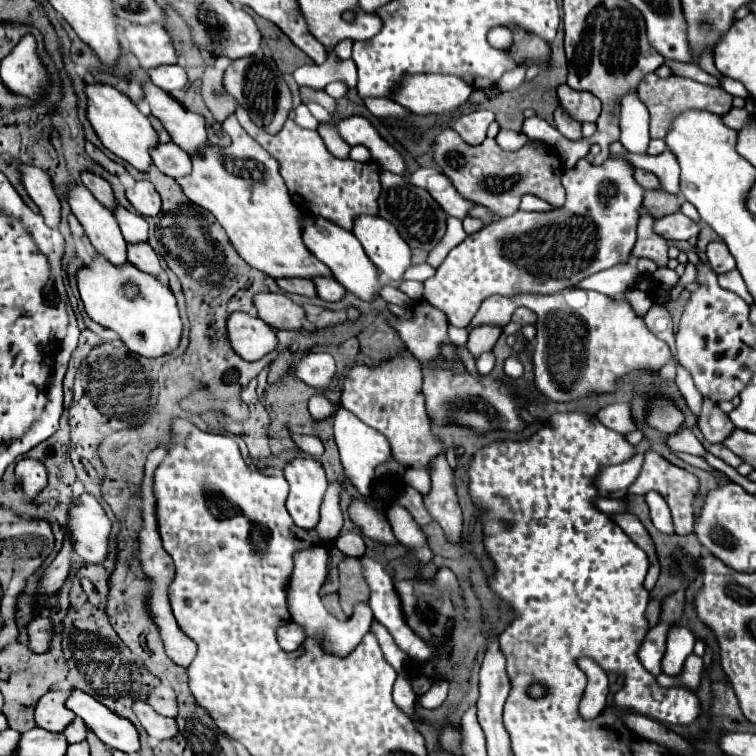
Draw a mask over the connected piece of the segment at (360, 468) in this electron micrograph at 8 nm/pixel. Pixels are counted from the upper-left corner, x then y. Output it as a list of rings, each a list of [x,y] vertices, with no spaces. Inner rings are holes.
[[[347,409],[337,411],[333,429],[335,429],[335,443],[337,443],[339,453],[341,453],[341,467],[343,467],[343,473],[345,473],[345,481],[349,485],[353,485],[357,489],[357,493],[367,497],[373,491],[375,467],[391,457],[389,441],[377,429],[365,425],[361,419],[357,419]]]

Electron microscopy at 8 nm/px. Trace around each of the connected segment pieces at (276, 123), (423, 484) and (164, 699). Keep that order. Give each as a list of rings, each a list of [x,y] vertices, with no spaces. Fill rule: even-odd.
[[[245,57],[245,59],[231,61],[229,69],[225,71],[223,85],[227,93],[249,113],[255,125],[259,125],[271,135],[281,131],[281,125],[287,121],[291,113],[291,91],[285,85],[283,75],[277,69],[275,61],[265,57]]]
[[[409,469],[405,479],[411,487],[415,487],[419,493],[429,493],[429,471],[427,469]]]
[[[159,685],[147,693],[147,703],[163,717],[175,717],[177,715],[177,703],[175,703],[175,691],[169,685]]]

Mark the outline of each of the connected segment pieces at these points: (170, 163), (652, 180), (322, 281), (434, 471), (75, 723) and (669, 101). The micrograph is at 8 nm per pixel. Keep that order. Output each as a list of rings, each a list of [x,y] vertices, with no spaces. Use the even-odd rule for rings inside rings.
[[[173,141],[169,143],[159,143],[151,149],[151,159],[153,159],[153,165],[169,175],[169,177],[185,177],[189,171],[191,171],[191,159],[189,155],[179,147],[175,145]]]
[[[635,169],[635,171],[633,171],[633,177],[635,177],[635,181],[637,181],[643,189],[659,189],[659,181],[657,181],[657,177],[655,177],[653,173],[649,173],[649,171]]]
[[[313,277],[313,285],[317,295],[325,301],[339,301],[345,295],[343,285],[339,285],[333,277]]]
[[[437,455],[431,461],[431,481],[433,489],[425,497],[425,507],[431,517],[443,527],[449,543],[461,543],[461,507],[455,493],[455,477],[443,455]]]
[[[75,717],[75,719],[71,721],[71,725],[65,727],[63,733],[65,733],[65,739],[67,739],[69,743],[79,743],[79,741],[85,739],[87,727],[85,727],[85,723],[83,723],[79,717]]]
[[[655,73],[643,77],[639,85],[639,97],[647,105],[649,115],[651,115],[651,139],[665,139],[665,133],[671,127],[673,119],[685,109],[701,109],[701,111],[709,111],[715,115],[725,115],[731,109],[731,101],[733,101],[733,97],[725,93],[725,89],[707,87],[693,79],[677,77],[677,75],[661,79]]]

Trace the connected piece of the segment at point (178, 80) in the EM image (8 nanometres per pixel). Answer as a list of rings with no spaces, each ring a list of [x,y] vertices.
[[[159,65],[157,69],[149,69],[149,77],[157,87],[167,93],[183,89],[187,83],[187,73],[179,65]]]

